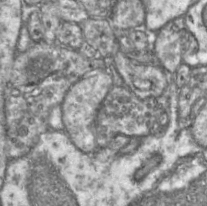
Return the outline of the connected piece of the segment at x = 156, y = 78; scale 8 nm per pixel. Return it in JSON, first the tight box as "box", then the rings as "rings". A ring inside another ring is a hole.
{"box":[105,50,170,99],"rings":[[[118,50],[114,56],[111,59],[105,59],[111,61],[111,63],[114,65],[116,68],[117,72],[119,75],[123,78],[125,85],[139,98],[144,99],[148,97],[159,97],[162,94],[164,94],[169,81],[170,81],[170,76],[163,68],[162,66],[153,66],[153,65],[147,65],[147,64],[142,64],[139,62],[136,62],[126,56],[121,50]]]}

